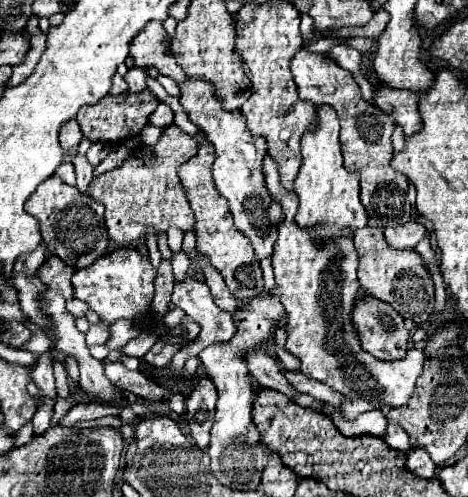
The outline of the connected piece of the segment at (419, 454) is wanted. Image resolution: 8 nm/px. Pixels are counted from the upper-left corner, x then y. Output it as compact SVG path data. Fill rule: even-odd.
M412 449L406 455L406 467L408 467L408 471L412 471L414 475L424 477L424 479L436 475L436 463L422 449Z

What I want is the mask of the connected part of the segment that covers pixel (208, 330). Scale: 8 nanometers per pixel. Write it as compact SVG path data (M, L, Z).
M186 275L186 279L182 281L174 281L174 293L172 293L172 303L170 307L180 307L184 309L194 321L198 321L198 325L202 327L200 335L198 335L198 341L190 343L188 347L182 347L182 351L178 351L178 355L174 355L174 359L170 361L170 367L166 367L166 377L170 379L176 379L186 363L188 357L196 357L204 347L212 345L212 343L226 343L232 339L232 335L236 333L236 325L232 321L232 315L228 311L222 311L214 301L212 301L212 295L210 295L210 289L204 281L198 281L190 275Z

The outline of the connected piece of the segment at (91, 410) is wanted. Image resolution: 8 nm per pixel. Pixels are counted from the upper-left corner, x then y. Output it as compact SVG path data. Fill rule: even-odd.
M76 403L70 407L70 411L60 419L60 425L74 425L78 421L92 421L106 415L118 415L118 409L102 407L98 403Z

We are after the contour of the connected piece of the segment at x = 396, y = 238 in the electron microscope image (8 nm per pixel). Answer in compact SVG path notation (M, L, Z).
M408 221L404 225L396 225L392 229L384 231L386 241L390 243L390 247L394 249L412 249L418 241L422 241L426 237L426 227L418 221Z

